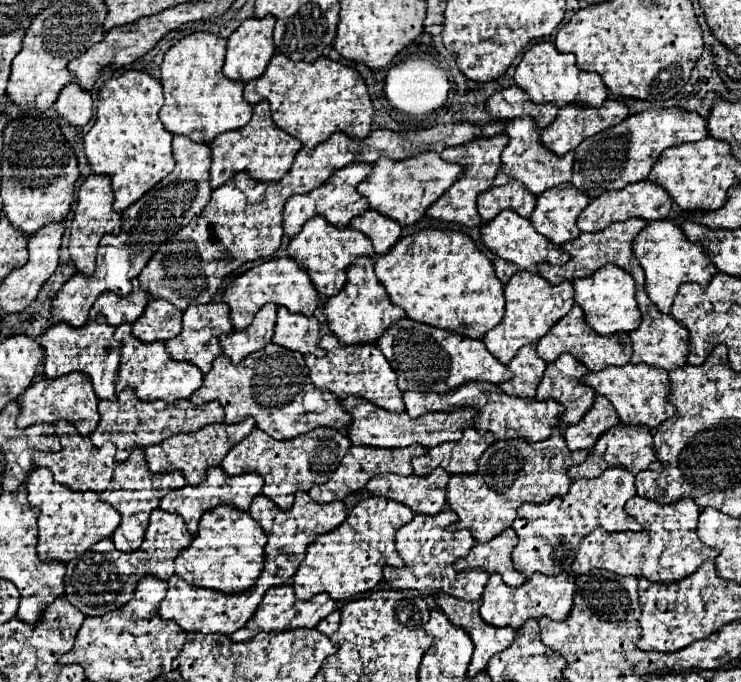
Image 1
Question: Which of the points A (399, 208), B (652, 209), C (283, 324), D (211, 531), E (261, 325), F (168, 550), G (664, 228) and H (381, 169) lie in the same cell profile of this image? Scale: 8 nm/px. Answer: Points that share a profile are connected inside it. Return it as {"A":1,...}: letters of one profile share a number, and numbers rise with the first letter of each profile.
{"A":1,"B":2,"C":3,"D":4,"E":5,"F":6,"G":7,"H":1}

